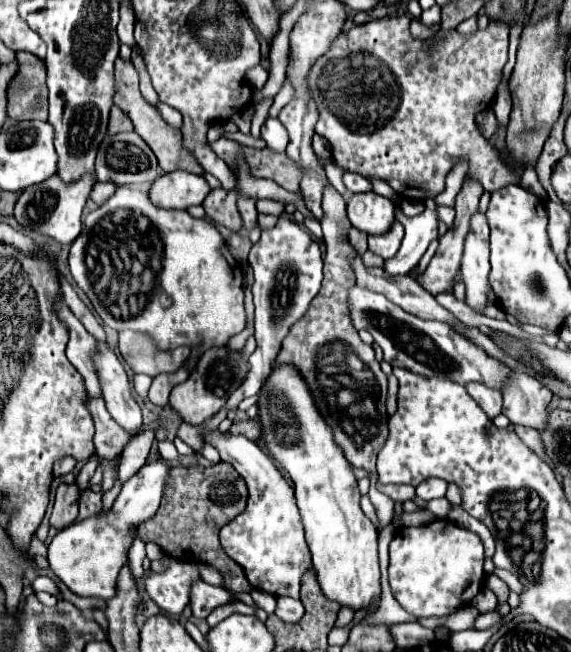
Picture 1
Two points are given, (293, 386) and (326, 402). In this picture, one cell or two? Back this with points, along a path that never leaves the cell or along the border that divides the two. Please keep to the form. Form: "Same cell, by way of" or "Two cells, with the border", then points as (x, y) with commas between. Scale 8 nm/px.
Two cells, with the border (292, 367), (305, 380), (306, 387), (309, 387), (310, 395), (312, 395), (314, 403), (317, 405), (317, 410), (324, 416), (326, 422)

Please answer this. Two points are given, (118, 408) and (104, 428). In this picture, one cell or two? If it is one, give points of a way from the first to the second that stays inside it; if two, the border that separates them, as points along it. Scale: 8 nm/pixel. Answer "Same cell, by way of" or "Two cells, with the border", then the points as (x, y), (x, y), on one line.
Two cells, with the border (101, 398), (105, 401), (105, 406), (111, 418), (132, 437)

